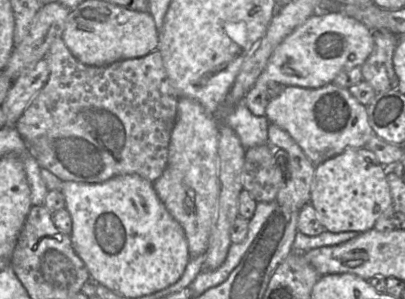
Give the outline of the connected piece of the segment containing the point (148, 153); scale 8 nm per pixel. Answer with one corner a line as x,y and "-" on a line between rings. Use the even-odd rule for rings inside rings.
57,38
50,46
45,58
49,65
49,77
16,123
17,131
25,140
29,152
36,159
39,166
51,171
62,181
101,183
117,175
137,174
154,183
167,166
170,138
177,119
179,100
168,78
160,52
156,49
143,57
120,60
107,66
89,66
78,61
67,48
62,38

